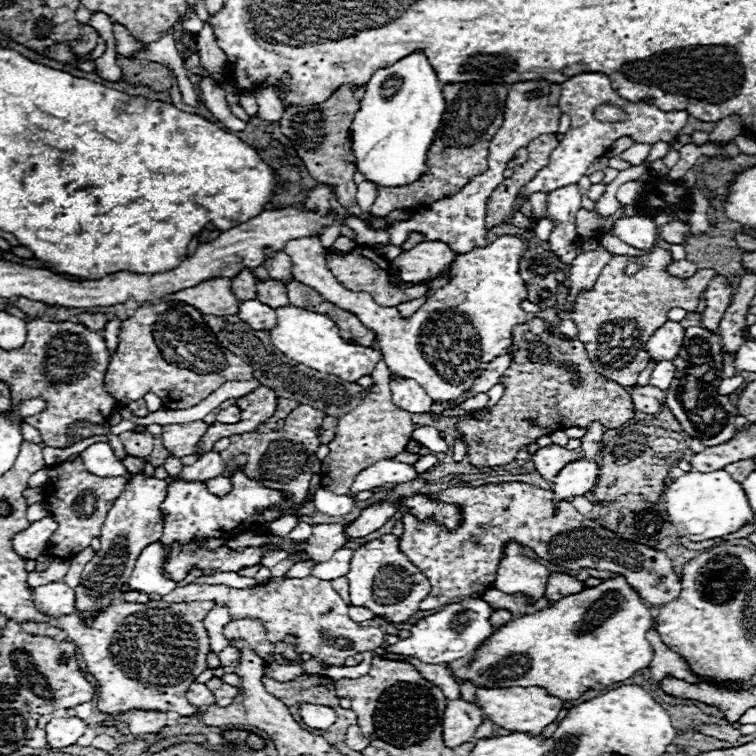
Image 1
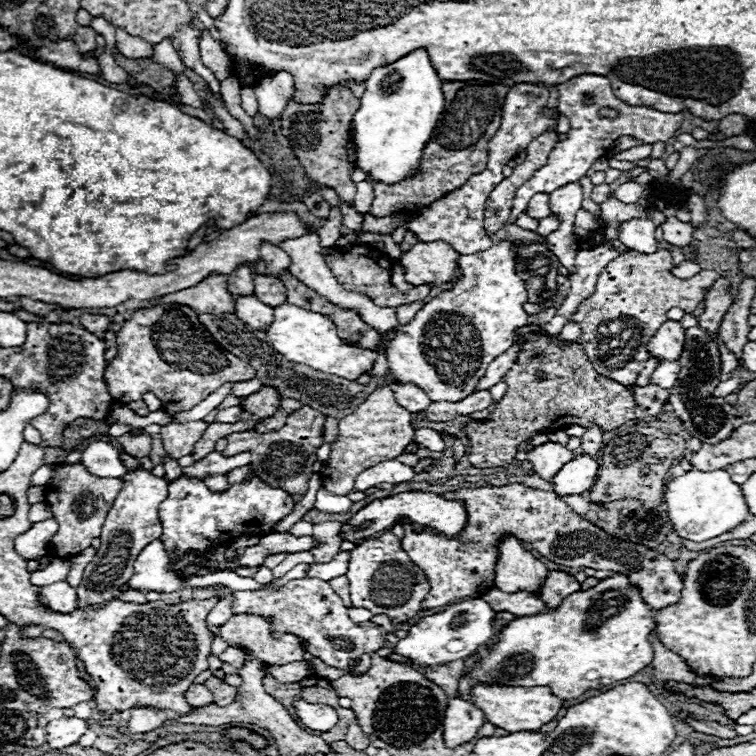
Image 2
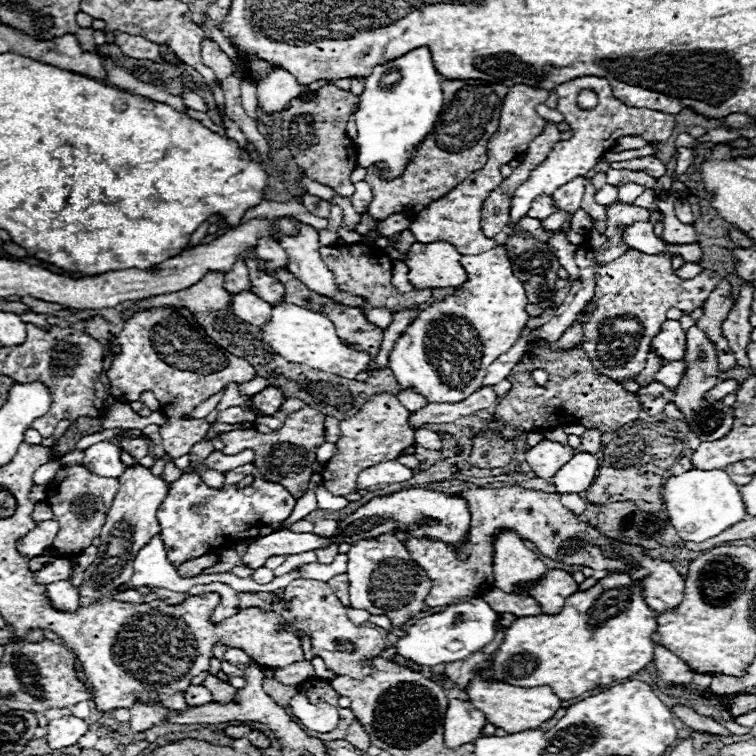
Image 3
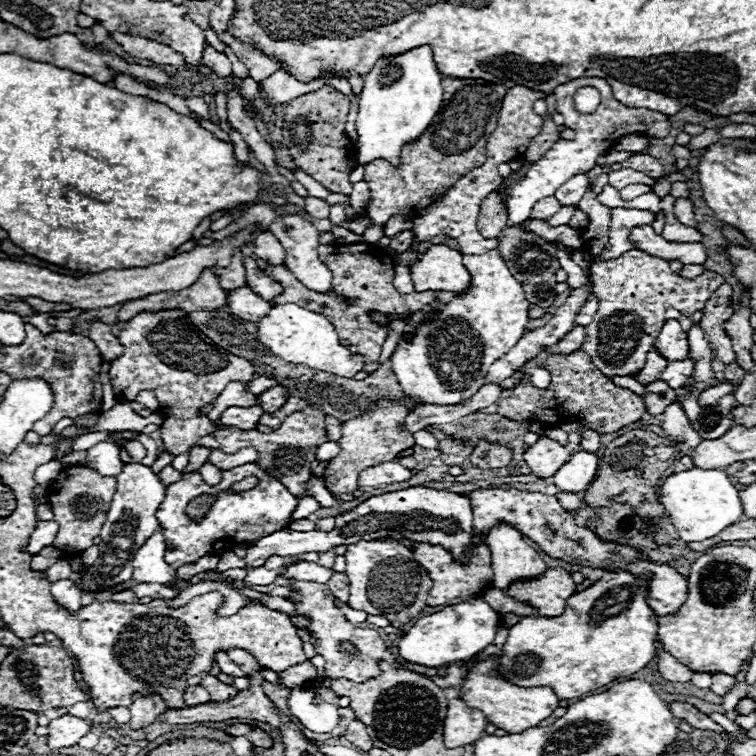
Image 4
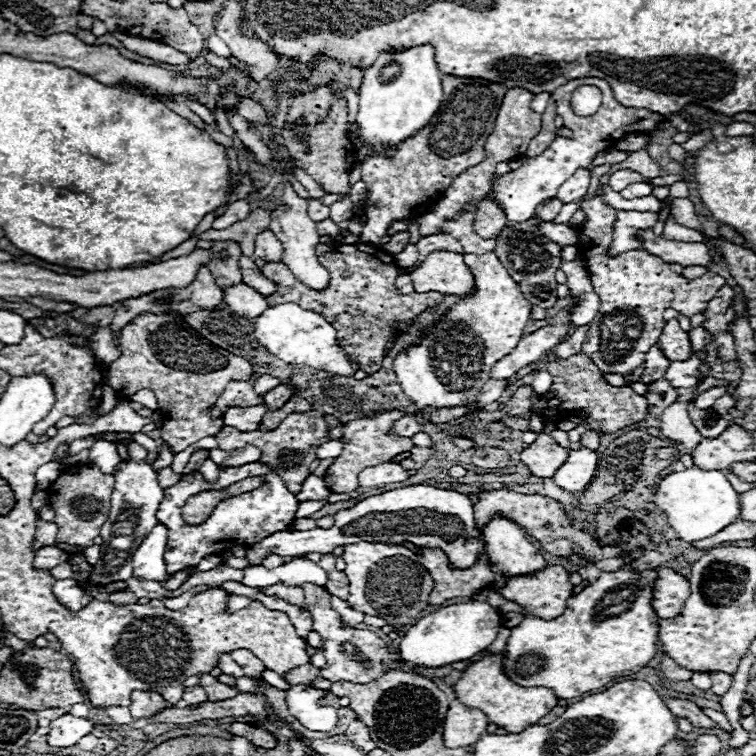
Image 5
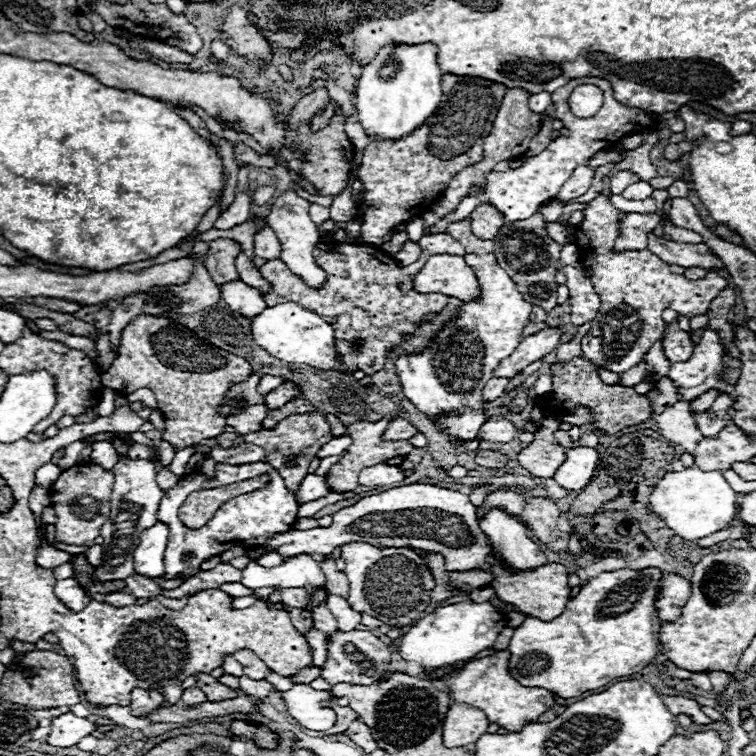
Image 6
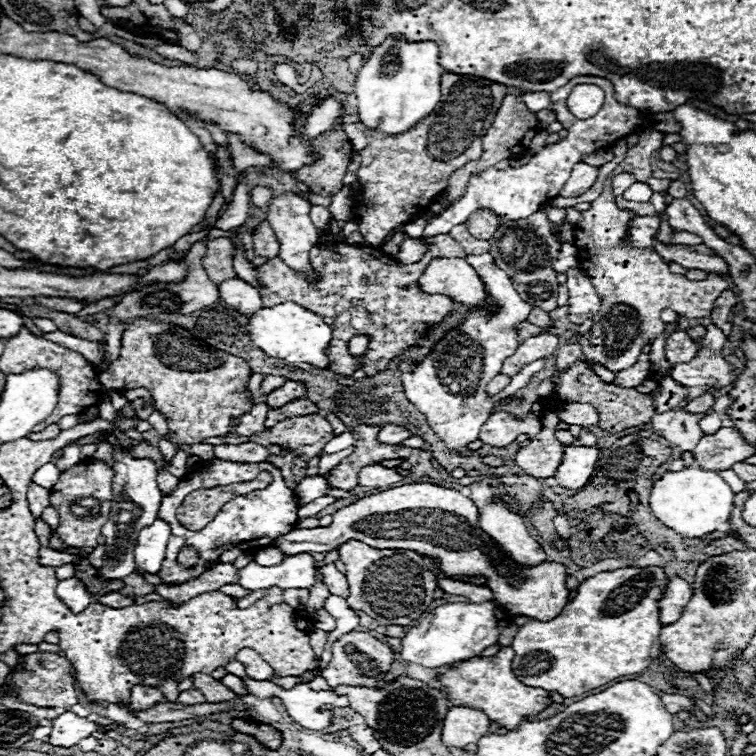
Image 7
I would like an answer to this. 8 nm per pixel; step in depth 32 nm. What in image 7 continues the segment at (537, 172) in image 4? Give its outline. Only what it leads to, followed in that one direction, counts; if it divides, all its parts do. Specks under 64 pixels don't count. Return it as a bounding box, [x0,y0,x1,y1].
[424,76,650,236]

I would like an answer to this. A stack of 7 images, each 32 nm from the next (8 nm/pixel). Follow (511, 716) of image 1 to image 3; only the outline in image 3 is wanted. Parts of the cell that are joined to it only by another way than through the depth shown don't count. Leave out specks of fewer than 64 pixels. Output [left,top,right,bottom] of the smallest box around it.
[466,676,560,734]

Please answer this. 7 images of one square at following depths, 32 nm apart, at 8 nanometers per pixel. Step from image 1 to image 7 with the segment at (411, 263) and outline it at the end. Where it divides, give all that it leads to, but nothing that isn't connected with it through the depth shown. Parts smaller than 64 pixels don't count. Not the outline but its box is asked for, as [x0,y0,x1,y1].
[418,258,486,306]

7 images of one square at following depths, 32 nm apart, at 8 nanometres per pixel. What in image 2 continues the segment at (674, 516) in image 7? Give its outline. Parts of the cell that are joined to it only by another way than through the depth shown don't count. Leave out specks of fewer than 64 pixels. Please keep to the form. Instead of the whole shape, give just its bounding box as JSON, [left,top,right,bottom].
[664,470,750,542]

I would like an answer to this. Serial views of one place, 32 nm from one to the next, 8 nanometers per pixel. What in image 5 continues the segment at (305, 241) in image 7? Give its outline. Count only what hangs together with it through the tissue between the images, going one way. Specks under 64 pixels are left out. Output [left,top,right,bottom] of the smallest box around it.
[270,186,330,290]

